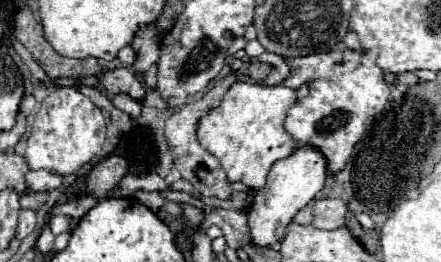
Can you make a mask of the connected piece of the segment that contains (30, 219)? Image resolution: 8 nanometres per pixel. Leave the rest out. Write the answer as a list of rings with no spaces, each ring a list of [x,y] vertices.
[[[20,211],[18,217],[18,227],[16,227],[16,237],[24,239],[28,233],[32,233],[36,227],[36,211]]]

